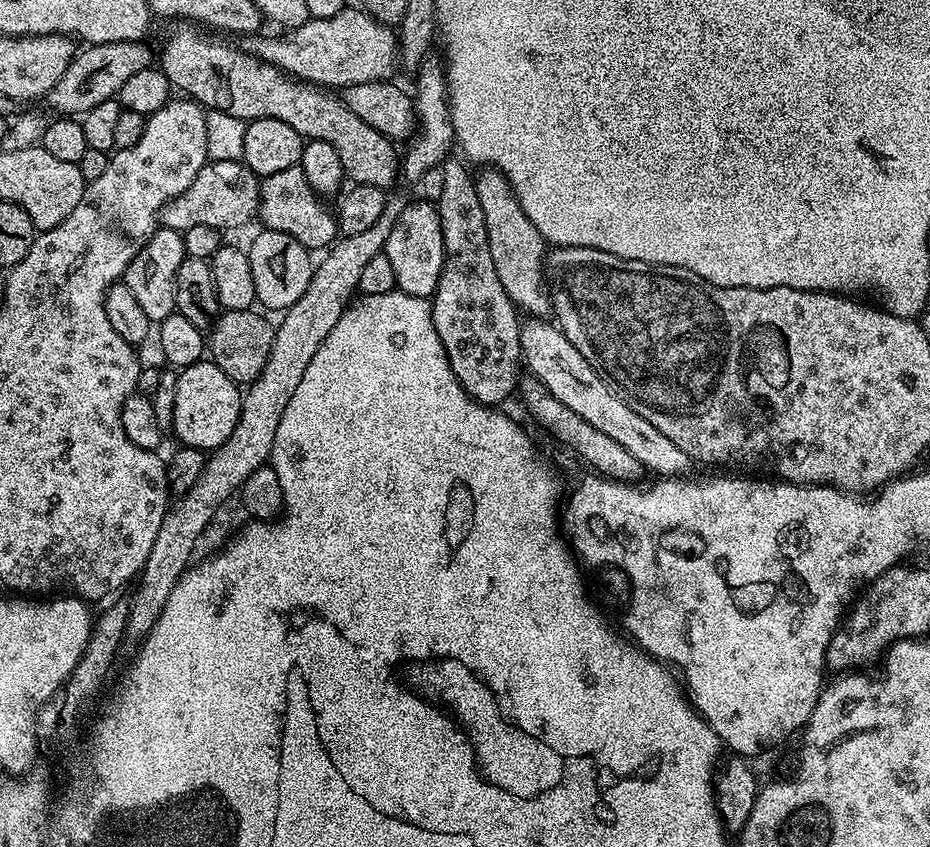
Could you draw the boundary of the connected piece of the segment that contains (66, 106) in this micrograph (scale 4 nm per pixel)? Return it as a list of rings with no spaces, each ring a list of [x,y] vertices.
[[[138,40],[87,45],[83,49],[85,52],[77,51],[73,55],[70,66],[66,66],[66,74],[58,78],[58,86],[54,86],[54,90],[48,93],[46,104],[57,108],[61,117],[80,118],[84,113],[94,110],[98,102],[119,97],[122,86],[133,74],[153,67],[154,52],[146,45]]]

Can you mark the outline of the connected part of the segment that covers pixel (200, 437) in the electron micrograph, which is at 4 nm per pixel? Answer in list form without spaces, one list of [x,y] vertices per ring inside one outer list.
[[[211,359],[199,360],[189,368],[179,369],[174,394],[171,431],[176,432],[185,448],[215,450],[230,438],[240,417],[241,389]]]

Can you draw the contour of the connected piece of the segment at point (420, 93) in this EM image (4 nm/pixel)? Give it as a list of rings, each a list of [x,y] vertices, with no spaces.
[[[435,54],[426,56],[415,76],[413,104],[416,108],[417,132],[409,143],[410,148],[401,157],[401,177],[409,184],[415,184],[429,170],[439,167],[451,155],[450,150],[455,145],[453,122],[449,116],[447,69],[443,59]]]

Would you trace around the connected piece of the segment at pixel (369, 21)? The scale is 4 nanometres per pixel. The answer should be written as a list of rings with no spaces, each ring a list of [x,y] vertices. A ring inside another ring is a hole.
[[[345,6],[334,18],[308,19],[305,24],[287,29],[284,36],[264,36],[265,34],[248,34],[239,41],[239,48],[246,54],[256,56],[264,64],[272,64],[290,76],[306,84],[315,84],[325,90],[343,90],[358,86],[358,82],[378,82],[392,80],[392,71],[398,68],[398,36],[389,25],[378,22],[363,7]]]

